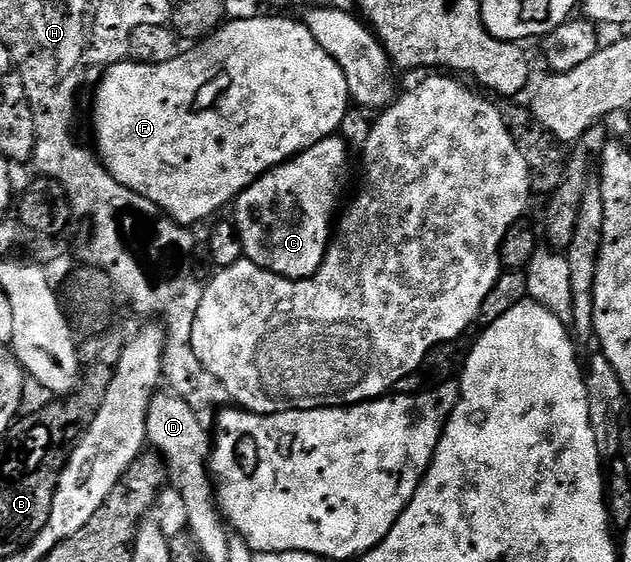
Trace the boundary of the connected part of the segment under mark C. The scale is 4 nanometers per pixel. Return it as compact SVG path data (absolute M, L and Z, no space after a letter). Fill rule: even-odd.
M339 138L323 139L308 151L294 155L280 167L266 171L234 200L233 222L241 237L243 254L261 269L286 279L309 279L323 264L323 258L329 250L329 240L333 235L335 206L343 195L343 178L347 175L347 143Z

